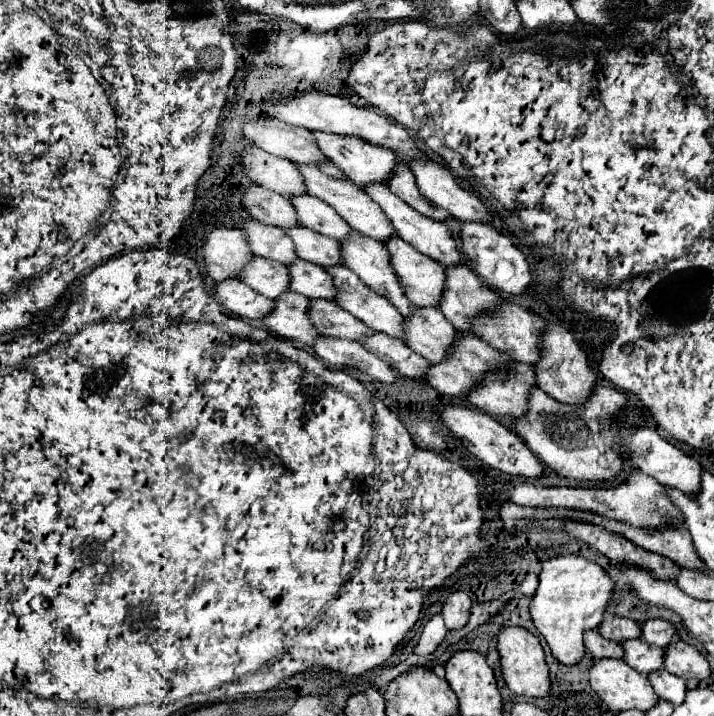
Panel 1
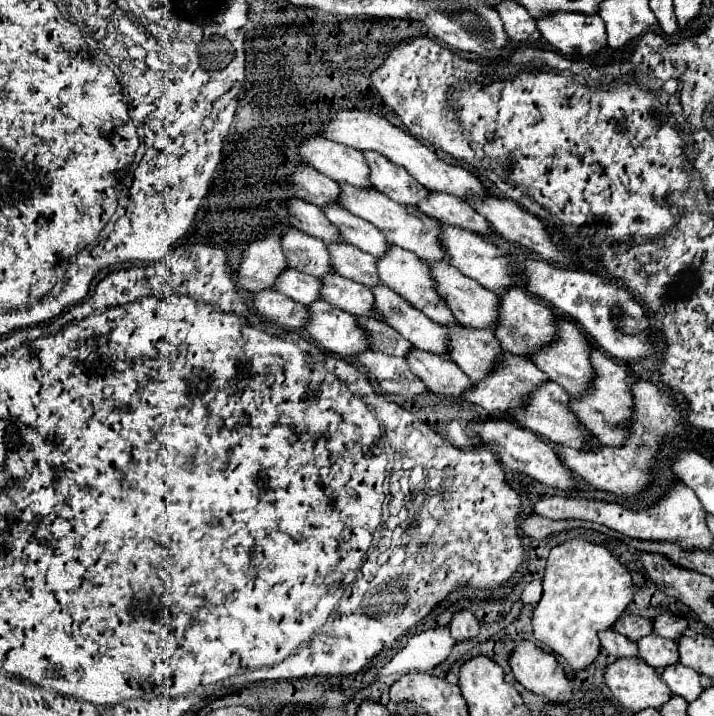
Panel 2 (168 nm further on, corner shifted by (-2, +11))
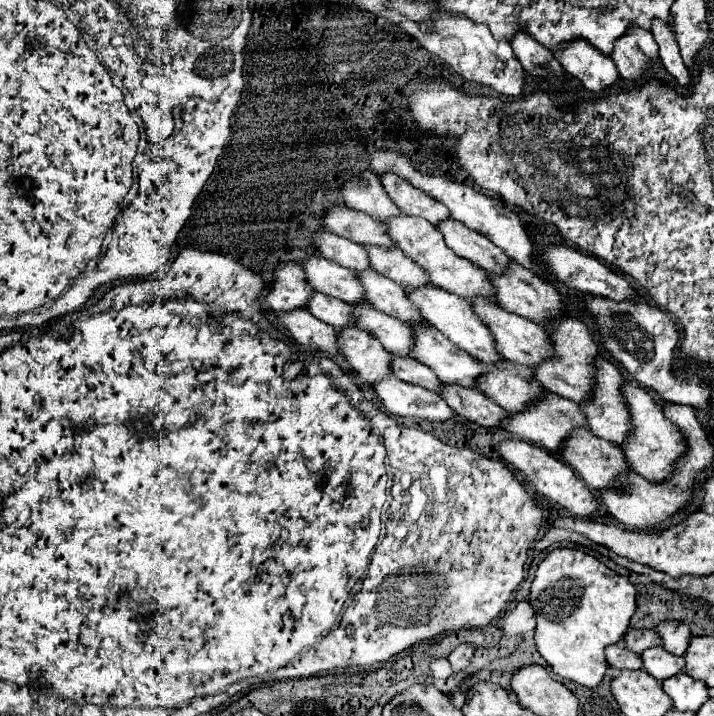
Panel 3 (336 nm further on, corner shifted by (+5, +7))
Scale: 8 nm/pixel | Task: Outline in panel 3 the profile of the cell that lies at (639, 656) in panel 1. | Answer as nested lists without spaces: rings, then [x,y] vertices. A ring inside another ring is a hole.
[[[664,647],[646,649],[642,653],[642,659],[644,659],[644,669],[658,681],[684,673],[684,667],[686,667],[684,657],[676,657],[676,655],[668,653]]]

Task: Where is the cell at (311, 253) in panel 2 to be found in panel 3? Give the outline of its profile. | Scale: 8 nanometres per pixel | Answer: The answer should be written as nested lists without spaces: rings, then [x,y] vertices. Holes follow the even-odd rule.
[[[312,255],[306,261],[300,263],[306,271],[308,283],[314,291],[326,293],[330,297],[338,297],[346,303],[370,303],[356,273],[350,269],[344,269],[340,265],[334,265],[334,261],[326,261],[324,257]]]

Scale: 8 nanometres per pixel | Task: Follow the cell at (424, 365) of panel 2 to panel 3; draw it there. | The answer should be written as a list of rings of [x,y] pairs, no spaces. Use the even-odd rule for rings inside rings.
[[[444,385],[444,391],[440,395],[460,417],[476,425],[494,429],[494,427],[502,427],[502,421],[508,419],[506,409],[490,401],[490,397],[486,397],[478,389],[466,389],[460,385]]]

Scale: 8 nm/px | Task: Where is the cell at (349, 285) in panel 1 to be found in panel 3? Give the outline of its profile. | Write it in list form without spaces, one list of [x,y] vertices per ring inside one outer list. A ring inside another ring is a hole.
[[[416,325],[412,327],[412,335],[416,341],[414,355],[418,357],[418,361],[434,369],[442,383],[476,387],[476,379],[486,373],[480,361],[470,357],[466,351],[458,349],[436,327]]]

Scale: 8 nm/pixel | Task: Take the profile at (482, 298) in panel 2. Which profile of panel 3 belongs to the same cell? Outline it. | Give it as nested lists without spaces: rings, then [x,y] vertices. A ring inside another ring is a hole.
[[[482,297],[474,299],[474,311],[490,327],[492,335],[496,337],[496,349],[508,361],[518,363],[518,365],[526,365],[526,367],[538,367],[542,361],[548,361],[550,357],[554,357],[554,343],[552,343],[552,339],[536,323],[532,323],[532,321],[528,321],[524,317],[518,317],[514,313],[508,313],[506,309],[498,307],[498,305],[492,305],[490,301],[486,301]]]

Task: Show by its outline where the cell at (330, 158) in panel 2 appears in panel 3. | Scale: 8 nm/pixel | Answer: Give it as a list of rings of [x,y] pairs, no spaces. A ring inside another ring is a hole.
[[[370,171],[364,173],[362,185],[354,185],[352,181],[348,181],[342,187],[342,197],[350,209],[368,213],[370,217],[380,221],[400,215],[400,209],[390,201],[388,193],[382,189],[380,179]]]

